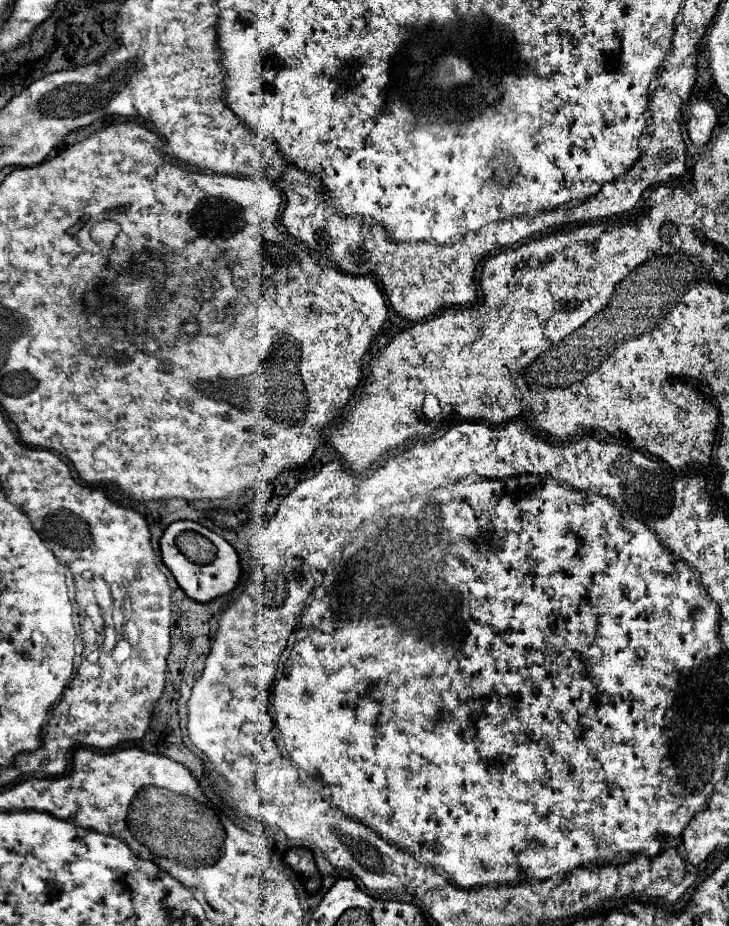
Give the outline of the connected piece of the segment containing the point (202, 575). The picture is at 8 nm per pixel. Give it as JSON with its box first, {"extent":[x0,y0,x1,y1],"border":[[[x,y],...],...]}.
{"extent":[160,520,240,602],"border":[[[180,520],[180,522],[174,522],[166,528],[162,540],[160,540],[160,548],[162,548],[162,560],[164,564],[170,568],[170,572],[174,574],[178,586],[186,592],[188,598],[196,600],[196,602],[210,602],[218,596],[224,596],[228,594],[236,582],[238,582],[238,576],[240,576],[240,564],[238,564],[238,554],[236,550],[224,540],[218,536],[218,558],[212,562],[212,564],[204,564],[204,566],[198,566],[194,562],[190,562],[186,556],[180,554],[180,550],[176,548],[176,536],[182,532],[182,530],[206,530],[204,526],[196,524],[196,522],[188,522],[188,520]]]}

